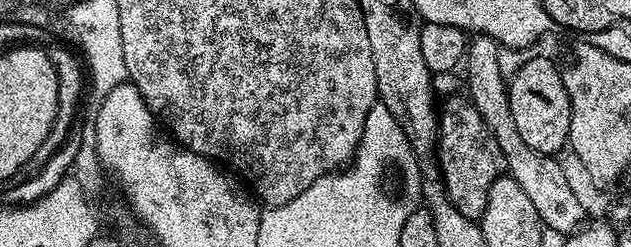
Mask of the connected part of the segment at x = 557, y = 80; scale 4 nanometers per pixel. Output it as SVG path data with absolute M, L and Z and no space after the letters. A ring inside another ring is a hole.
M543 53L517 69L515 75L510 76L507 85L509 109L513 113L513 121L521 137L529 144L529 149L537 149L537 153L558 156L559 150L568 146L569 93L563 84L563 72L551 59L546 59Z

